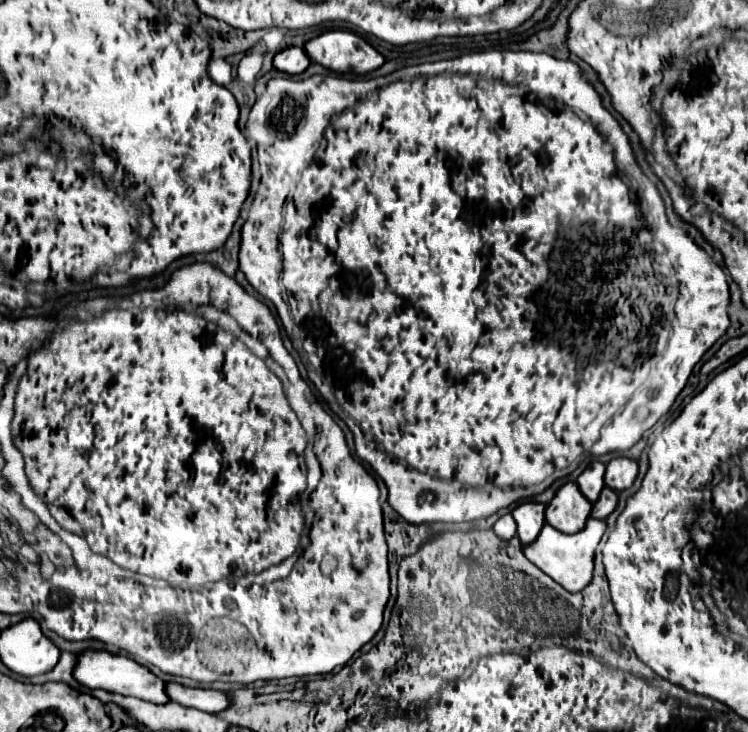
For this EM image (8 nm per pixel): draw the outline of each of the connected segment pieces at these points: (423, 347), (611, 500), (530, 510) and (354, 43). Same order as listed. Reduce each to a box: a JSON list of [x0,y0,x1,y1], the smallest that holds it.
[[240,49,730,523],[590,487,618,519],[512,501,546,543],[304,31,384,73]]

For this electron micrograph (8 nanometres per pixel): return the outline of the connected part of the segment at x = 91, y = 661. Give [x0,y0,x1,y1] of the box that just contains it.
[74,651,170,705]

